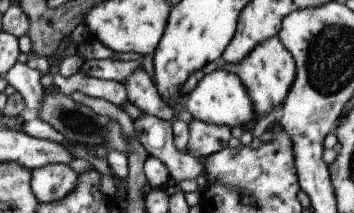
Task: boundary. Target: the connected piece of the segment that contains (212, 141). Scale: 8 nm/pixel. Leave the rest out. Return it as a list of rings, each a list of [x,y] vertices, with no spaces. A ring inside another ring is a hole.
[[[192,120],[187,123],[188,140],[184,151],[194,159],[206,157],[227,148],[230,139],[230,129],[227,125],[204,123]]]

